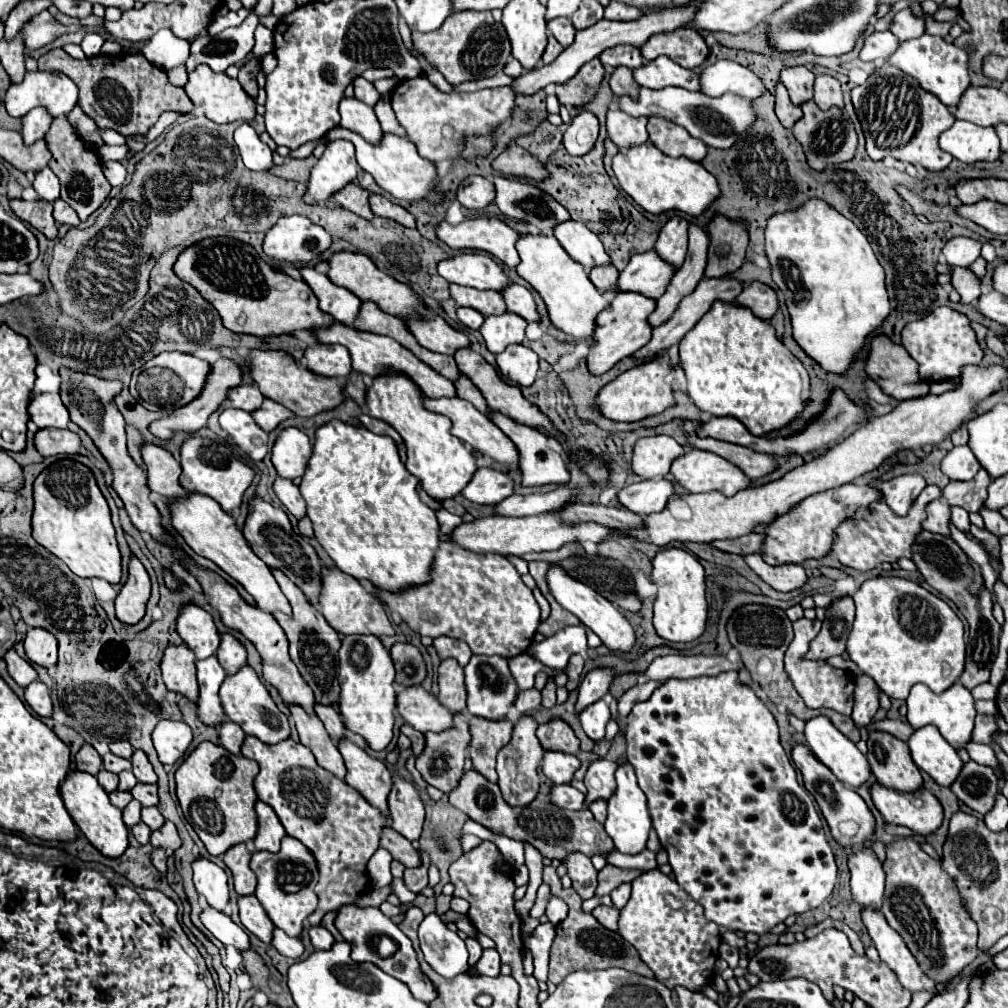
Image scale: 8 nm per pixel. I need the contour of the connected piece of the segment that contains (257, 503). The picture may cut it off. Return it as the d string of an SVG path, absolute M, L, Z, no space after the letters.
M250 499L250 513L246 517L246 525L244 525L244 537L248 541L248 545L252 547L252 551L268 565L268 567L278 567L282 569L300 589L302 593L312 601L320 595L322 589L322 579L320 579L320 559L314 551L314 547L302 537L298 535L292 525L288 515L284 513L284 509L274 507L272 503L264 501L264 499Z

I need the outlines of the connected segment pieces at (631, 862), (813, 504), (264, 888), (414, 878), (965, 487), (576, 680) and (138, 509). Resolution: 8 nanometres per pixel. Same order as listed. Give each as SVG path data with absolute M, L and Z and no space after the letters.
M648 849L642 851L642 853L638 853L638 855L626 855L614 851L614 853L608 857L608 863L623 869L651 870L658 866L656 853L652 853L652 851L648 851Z
M848 483L830 491L810 495L802 505L790 509L786 515L780 515L768 525L768 533L762 543L762 557L768 565L786 565L786 563L804 563L806 559L822 559L830 553L834 541L834 529L854 515L860 507L868 507L872 501L880 499L880 491L872 489L868 483Z
M284 837L282 847L278 853L268 853L268 851L256 851L250 861L252 871L258 877L258 887L256 887L256 897L266 909L268 917L272 923L278 927L274 929L274 939L272 945L286 957L298 959L304 953L304 945L298 939L306 917L316 909L318 897L314 893L314 885L318 881L318 867L316 859L312 853L294 837Z
M418 867L418 869L406 869L404 871L404 883L410 891L418 893L428 885L428 873L426 867Z
M980 469L970 481L950 481L944 487L942 497L946 499L950 507L956 505L956 507L966 509L968 513L974 513L982 509L988 495L990 481L992 481L990 475L984 469Z
M574 655L574 659L570 659L568 663L568 691L576 691L580 685L580 675L584 669L584 657L582 655Z
M60 367L60 377L62 377L62 385L60 385L60 397L62 403L66 403L66 409L70 413L70 419L88 433L88 437L94 441L94 445L98 447L98 451L104 455L104 459L108 461L112 475L114 475L114 491L120 495L120 499L124 501L124 507L134 523L134 527L138 531L148 531L156 541L164 541L168 545L172 545L172 537L162 529L160 525L160 513L156 509L156 505L150 501L150 489L146 483L146 471L142 467L138 467L134 463L134 459L128 455L126 451L126 433L124 433L124 417L122 413L112 405L114 397L120 395L122 391L122 381L114 379L114 381L106 381L88 373L80 373L68 367Z

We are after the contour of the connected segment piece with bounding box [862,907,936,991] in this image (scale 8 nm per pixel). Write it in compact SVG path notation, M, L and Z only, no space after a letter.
M874 907L862 909L862 923L868 929L868 935L872 937L880 959L888 963L888 967L898 975L900 983L908 991L934 989L934 979L922 975L918 961L914 959L914 955L910 955L906 943L902 943L902 937L886 923L880 911L874 911Z

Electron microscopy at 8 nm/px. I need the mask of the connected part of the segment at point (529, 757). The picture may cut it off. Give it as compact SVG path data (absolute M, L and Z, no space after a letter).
M520 717L518 725L514 727L512 733L512 741L502 747L502 751L498 753L498 787L504 795L504 801L508 805L528 805L540 789L540 775L538 775L538 767L542 763L542 755L544 749L536 737L536 721L532 717Z

